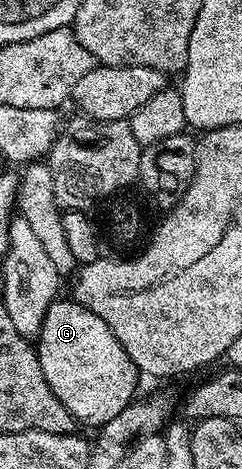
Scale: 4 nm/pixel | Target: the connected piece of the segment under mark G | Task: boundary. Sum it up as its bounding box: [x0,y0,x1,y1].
[35,300,138,428]

